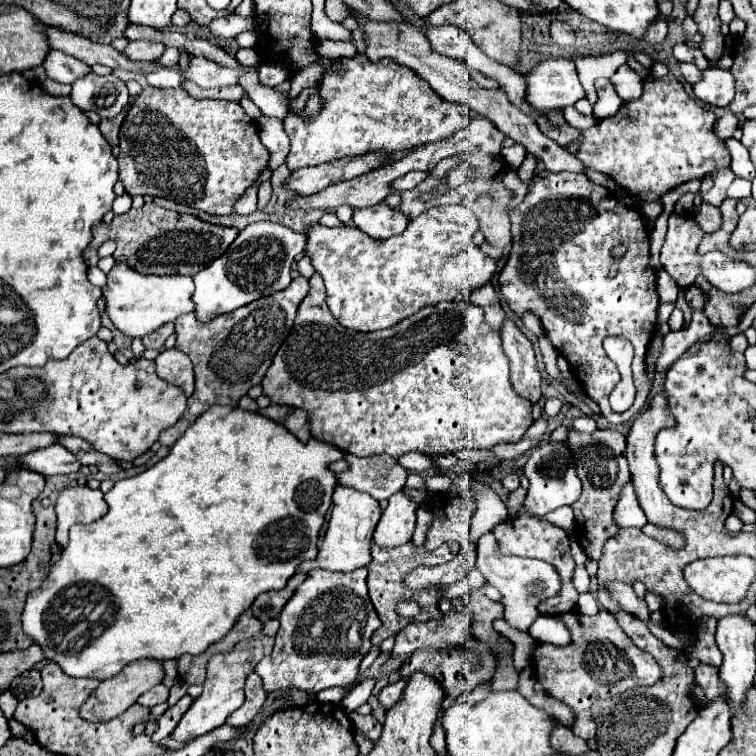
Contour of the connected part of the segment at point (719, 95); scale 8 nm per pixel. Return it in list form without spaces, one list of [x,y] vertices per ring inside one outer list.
[[[706,68],[700,82],[694,86],[694,94],[710,106],[728,106],[734,98],[734,76],[730,70]]]

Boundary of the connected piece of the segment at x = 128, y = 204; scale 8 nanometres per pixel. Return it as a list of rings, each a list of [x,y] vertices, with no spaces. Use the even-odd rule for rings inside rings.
[[[130,194],[116,196],[116,200],[114,200],[114,206],[112,206],[114,214],[122,214],[122,212],[126,212],[126,210],[130,210],[130,208],[132,208],[132,196],[130,196]]]

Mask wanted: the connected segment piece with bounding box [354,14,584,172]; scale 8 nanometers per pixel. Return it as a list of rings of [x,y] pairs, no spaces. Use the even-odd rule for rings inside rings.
[[[354,14],[354,18],[358,20],[358,24],[366,30],[368,34],[368,50],[366,56],[370,60],[382,60],[382,58],[390,58],[398,64],[404,64],[408,68],[412,68],[418,76],[422,76],[430,88],[440,94],[444,100],[450,102],[460,102],[470,106],[472,110],[476,110],[478,114],[486,116],[488,120],[492,120],[500,130],[506,130],[506,136],[514,138],[516,142],[520,142],[530,154],[538,156],[544,164],[546,170],[550,172],[584,172],[584,164],[570,156],[560,144],[556,144],[552,138],[548,138],[536,122],[530,122],[530,118],[526,118],[526,114],[518,114],[518,110],[514,110],[514,106],[510,106],[510,102],[506,102],[506,94],[502,94],[502,90],[482,90],[478,88],[478,84],[474,84],[470,72],[466,66],[462,66],[462,62],[454,62],[452,58],[440,56],[430,48],[430,42],[426,40],[426,36],[416,28],[416,26],[394,26],[394,24],[372,24],[366,22],[362,18],[358,18],[358,14]]]

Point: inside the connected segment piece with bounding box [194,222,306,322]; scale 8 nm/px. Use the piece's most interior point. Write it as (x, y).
(258, 263)

